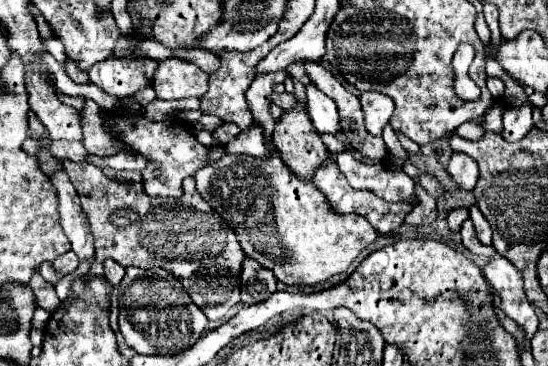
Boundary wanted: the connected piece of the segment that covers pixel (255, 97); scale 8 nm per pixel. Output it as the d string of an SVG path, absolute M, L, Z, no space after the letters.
M278 70L278 72L262 72L254 78L252 86L248 88L246 100L250 106L250 112L256 120L256 126L260 126L264 130L266 140L272 138L274 132L274 124L276 120L270 114L270 104L272 104L272 86L274 84L282 84L286 80L288 72L286 70Z

